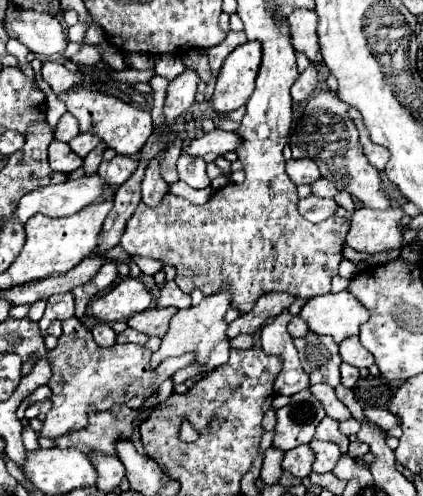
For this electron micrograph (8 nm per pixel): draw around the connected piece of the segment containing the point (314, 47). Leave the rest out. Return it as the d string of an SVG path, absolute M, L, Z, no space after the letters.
M296 10L294 14L288 16L288 26L290 26L292 48L296 52L306 54L306 58L312 64L322 62L320 60L320 48L318 48L318 36L316 36L316 26L318 26L316 12Z

